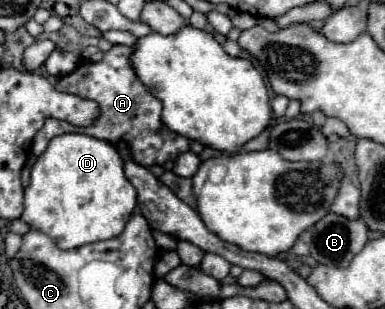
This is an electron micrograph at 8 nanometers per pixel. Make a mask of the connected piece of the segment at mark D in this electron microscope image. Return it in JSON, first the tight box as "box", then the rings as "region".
{"box":[20,134,136,250],"region":[[[62,134],[52,138],[46,152],[32,166],[20,220],[42,230],[60,250],[72,250],[122,234],[134,208],[136,190],[124,176],[116,146],[86,134]]]}

